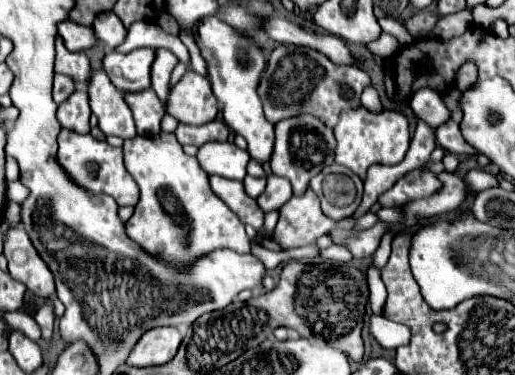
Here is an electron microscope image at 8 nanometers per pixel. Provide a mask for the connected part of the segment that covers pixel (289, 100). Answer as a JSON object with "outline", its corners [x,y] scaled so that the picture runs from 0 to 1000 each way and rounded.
{"outline":[[[540,120],[524,141],[501,248],[513,275],[513,301],[528,328],[583,301],[606,301],[637,339],[649,339],[664,291],[699,280],[699,253],[711,227],[718,227],[718,205],[703,179],[660,179],[633,147],[621,147],[621,136],[598,125]]]}

